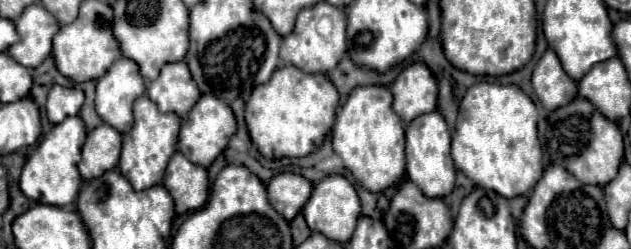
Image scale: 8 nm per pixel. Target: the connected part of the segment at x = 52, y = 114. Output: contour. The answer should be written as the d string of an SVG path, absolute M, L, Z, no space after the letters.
M53 86L47 98L47 118L51 124L59 124L69 116L77 116L83 106L83 92L79 88Z

